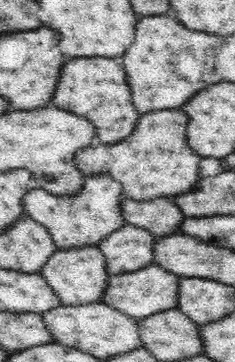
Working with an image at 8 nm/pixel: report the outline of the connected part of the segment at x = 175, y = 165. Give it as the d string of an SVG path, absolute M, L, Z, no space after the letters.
M180 109L151 110L140 114L135 131L114 144L94 145L77 150L74 155L74 162L77 169L84 176L103 174L109 176L123 185L123 197L134 200L150 200L153 198L172 198L174 195L189 191L198 180L199 162L201 155L195 153L187 143L188 115Z

